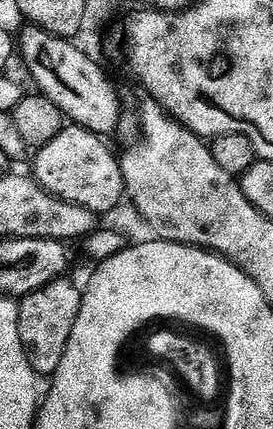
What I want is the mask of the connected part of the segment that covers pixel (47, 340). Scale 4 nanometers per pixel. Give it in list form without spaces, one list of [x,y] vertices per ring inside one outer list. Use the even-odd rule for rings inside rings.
[[[62,276],[40,290],[25,295],[18,303],[21,344],[28,352],[35,373],[40,376],[54,375],[55,369],[65,356],[69,336],[81,312],[83,290],[66,280],[67,278]]]

